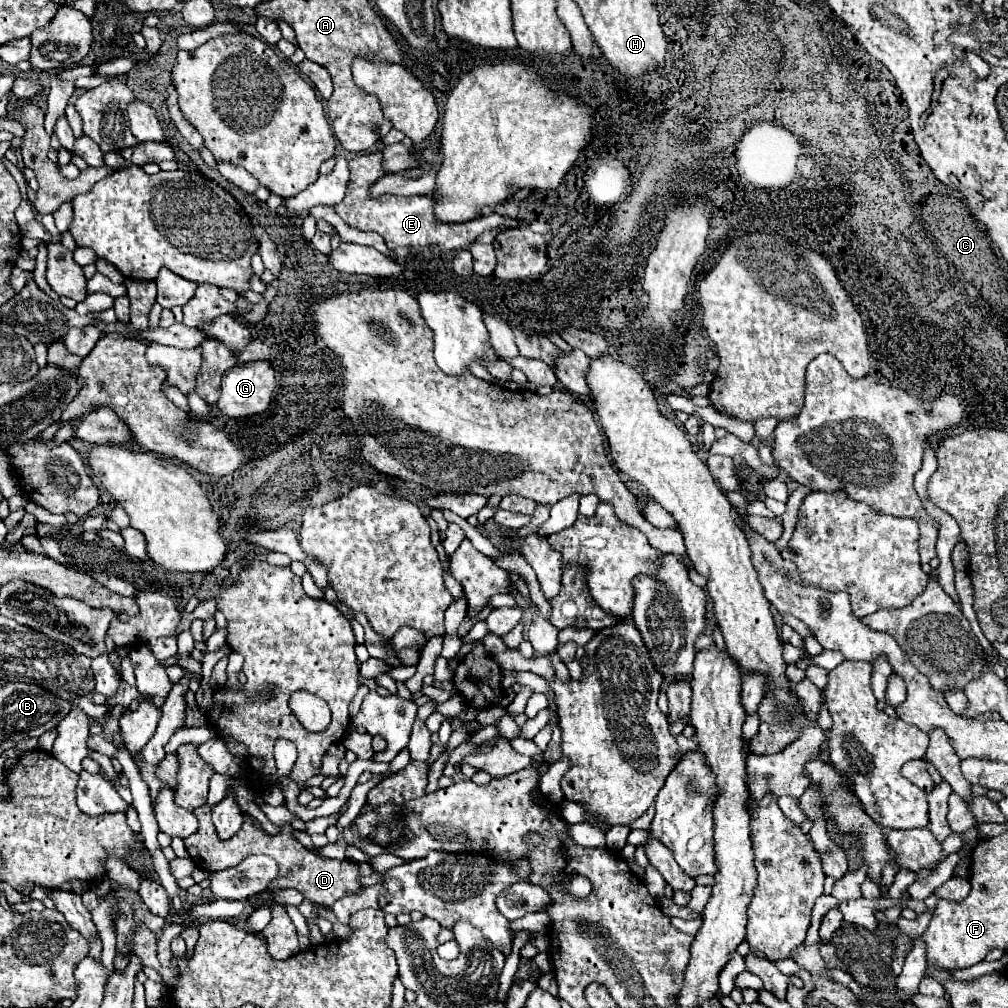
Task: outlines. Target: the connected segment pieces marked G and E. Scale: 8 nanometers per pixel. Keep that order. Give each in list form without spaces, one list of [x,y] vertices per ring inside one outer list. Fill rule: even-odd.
[[[266,361],[236,365],[222,377],[222,395],[216,403],[220,413],[240,419],[266,411],[276,387],[274,369]]]
[[[372,153],[366,157],[354,157],[350,161],[350,181],[346,189],[346,197],[334,205],[336,213],[344,219],[346,225],[356,227],[360,231],[376,231],[384,237],[390,249],[396,247],[414,247],[414,245],[440,245],[444,251],[450,249],[466,249],[472,241],[478,239],[480,233],[504,227],[516,227],[518,221],[506,219],[498,213],[482,215],[474,221],[444,225],[434,219],[434,199],[432,197],[396,197],[396,195],[382,195],[380,199],[368,199],[368,187],[382,175],[382,155]]]

